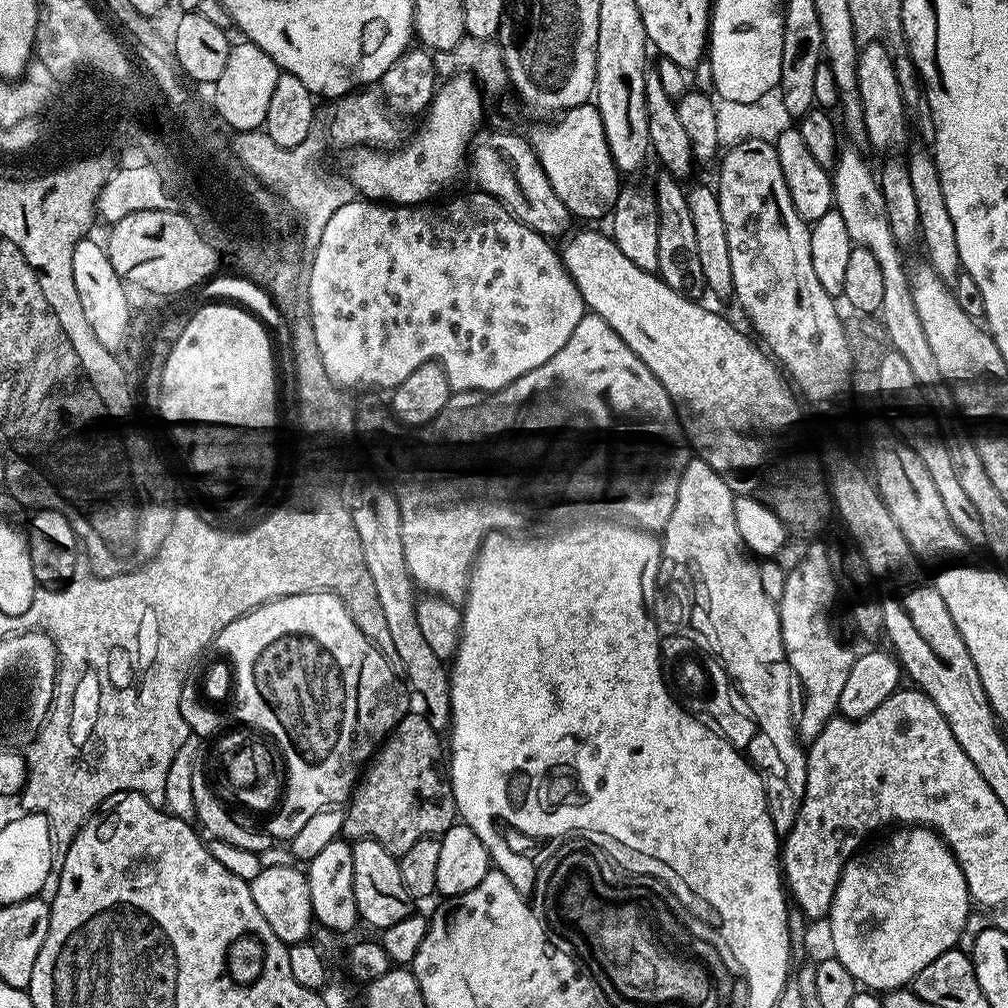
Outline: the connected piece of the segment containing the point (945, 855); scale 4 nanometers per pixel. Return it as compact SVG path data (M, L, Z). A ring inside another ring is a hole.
M904 826L893 832L896 833L881 848L849 859L826 917L832 948L836 951L834 958L850 970L857 985L876 994L911 985L916 975L926 970L938 954L957 947L970 915L966 878L948 843L931 828L923 826Z

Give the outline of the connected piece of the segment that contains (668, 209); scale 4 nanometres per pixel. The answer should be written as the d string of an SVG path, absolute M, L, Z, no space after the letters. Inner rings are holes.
M661 171L659 175L660 177L656 180L656 188L654 187L656 205L658 206L658 266L656 272L660 279L666 282L666 286L670 286L670 290L683 292L689 298L700 298L700 295L705 295L706 289L702 278L702 265L698 258L698 245L694 235L694 222L690 215L687 191L685 185L680 185L683 183L677 177L665 171Z

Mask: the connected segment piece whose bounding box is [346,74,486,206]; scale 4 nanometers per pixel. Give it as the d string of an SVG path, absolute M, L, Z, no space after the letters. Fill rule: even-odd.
M472 74L447 77L423 113L424 125L409 138L408 144L401 143L391 150L353 147L349 151L352 153L348 156L346 178L365 200L393 206L415 206L435 201L440 198L435 196L442 195L444 188L459 178L464 160L466 164L469 159L470 145L477 135L476 127L484 114L486 107L477 77Z

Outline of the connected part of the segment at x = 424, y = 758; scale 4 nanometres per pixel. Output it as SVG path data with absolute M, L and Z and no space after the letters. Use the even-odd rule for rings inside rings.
M409 711L388 733L387 740L380 745L366 771L359 777L344 812L343 839L349 842L377 840L391 856L397 858L406 854L406 850L410 850L410 846L414 846L414 842L422 838L443 836L445 830L458 820L451 783L446 779L445 773L443 776L436 769L440 764L441 733L436 732L434 726L430 726L427 715L417 712Z

